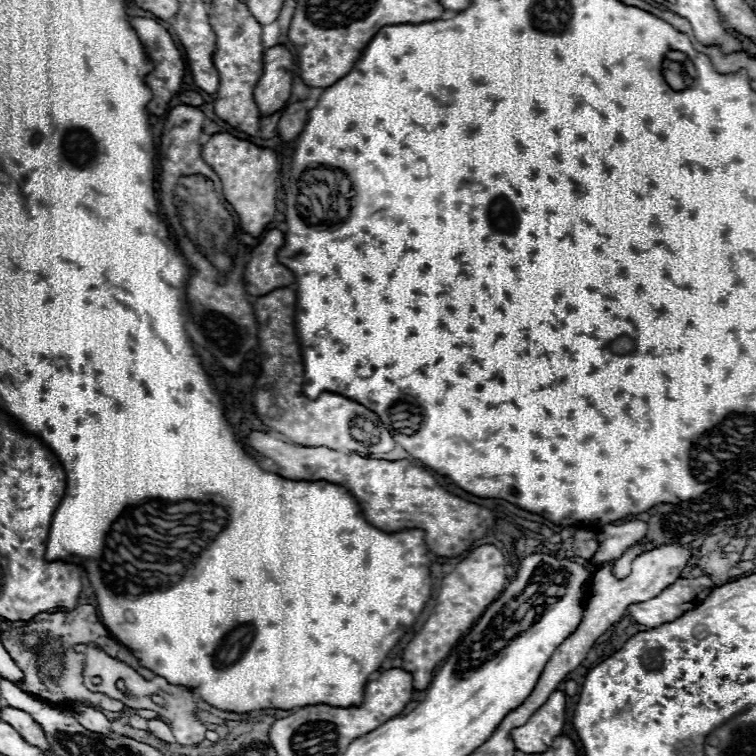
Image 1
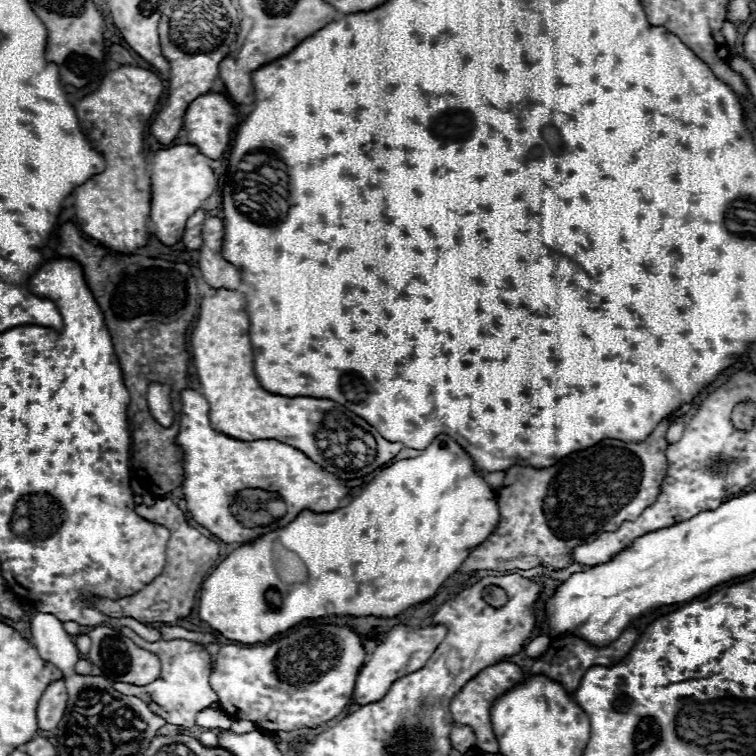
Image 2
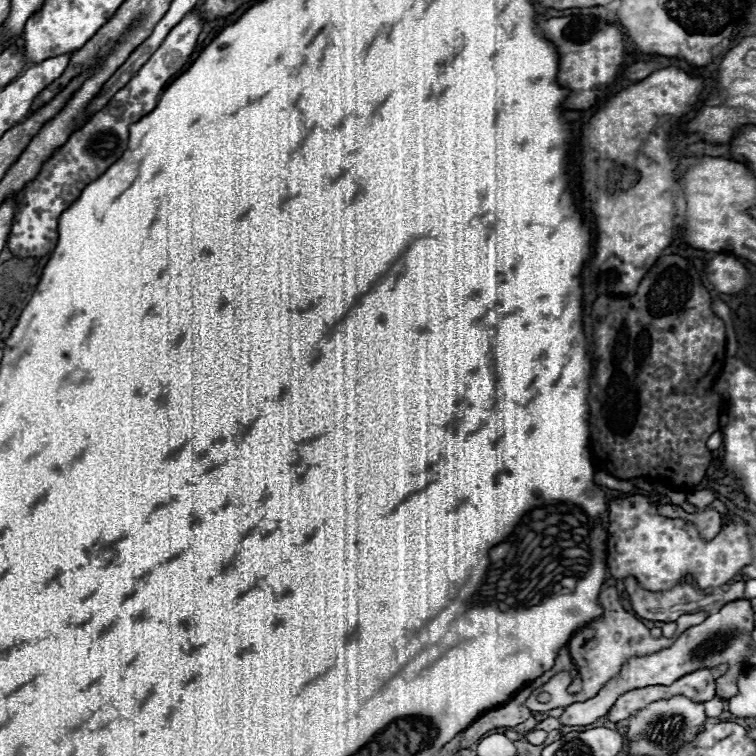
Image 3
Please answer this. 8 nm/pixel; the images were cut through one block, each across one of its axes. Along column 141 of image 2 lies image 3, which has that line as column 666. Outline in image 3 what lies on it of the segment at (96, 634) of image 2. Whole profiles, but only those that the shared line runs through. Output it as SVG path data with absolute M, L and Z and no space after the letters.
M736 600L728 602L720 612L710 614L702 624L690 626L684 634L678 636L678 640L662 648L654 654L646 656L634 656L630 658L622 668L620 674L604 684L604 688L594 696L584 702L574 702L566 708L566 712L560 716L562 726L580 726L580 724L592 724L600 716L608 714L608 710L614 706L616 698L628 690L634 688L644 688L644 686L654 686L662 684L668 686L676 682L678 678L696 672L700 668L716 668L720 664L744 664L746 658L746 642L750 642L754 630L754 610L750 608L750 600Z

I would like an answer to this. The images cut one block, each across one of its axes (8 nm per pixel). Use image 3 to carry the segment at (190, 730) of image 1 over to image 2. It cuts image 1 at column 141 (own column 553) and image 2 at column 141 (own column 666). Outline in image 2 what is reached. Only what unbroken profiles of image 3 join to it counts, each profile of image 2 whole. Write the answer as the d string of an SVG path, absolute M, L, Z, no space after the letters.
M122 626L120 632L128 638L132 638L138 646L154 652L160 658L162 664L162 674L158 680L144 684L144 686L134 686L134 684L114 684L114 690L126 694L126 696L138 696L142 698L146 704L156 704L154 710L168 722L168 724L176 724L176 726L194 726L194 718L200 710L208 708L212 702L218 702L216 692L210 688L210 672L212 672L212 656L206 650L206 646L190 642L190 640L159 640L157 642L148 642L140 638L134 630Z

